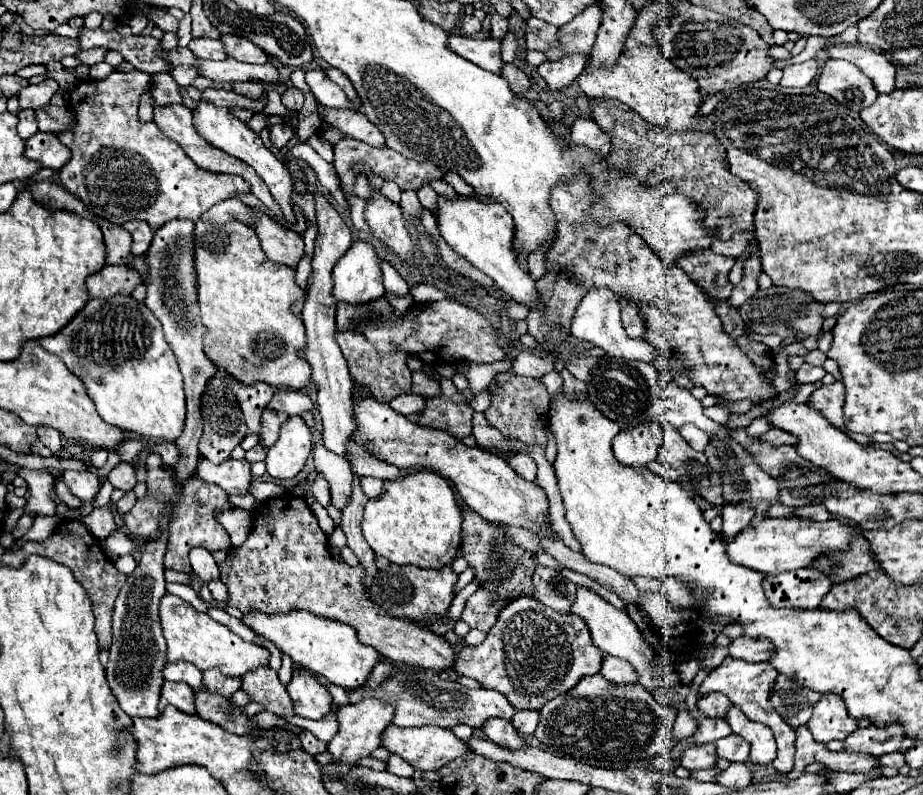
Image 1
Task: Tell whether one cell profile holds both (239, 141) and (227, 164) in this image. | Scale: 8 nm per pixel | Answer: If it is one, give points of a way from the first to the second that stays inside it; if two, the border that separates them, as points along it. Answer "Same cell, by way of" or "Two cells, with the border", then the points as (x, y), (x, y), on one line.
Two cells, with the border (199, 133), (212, 146), (220, 148), (220, 150), (227, 152), (230, 156), (235, 156), (249, 164), (264, 181)

